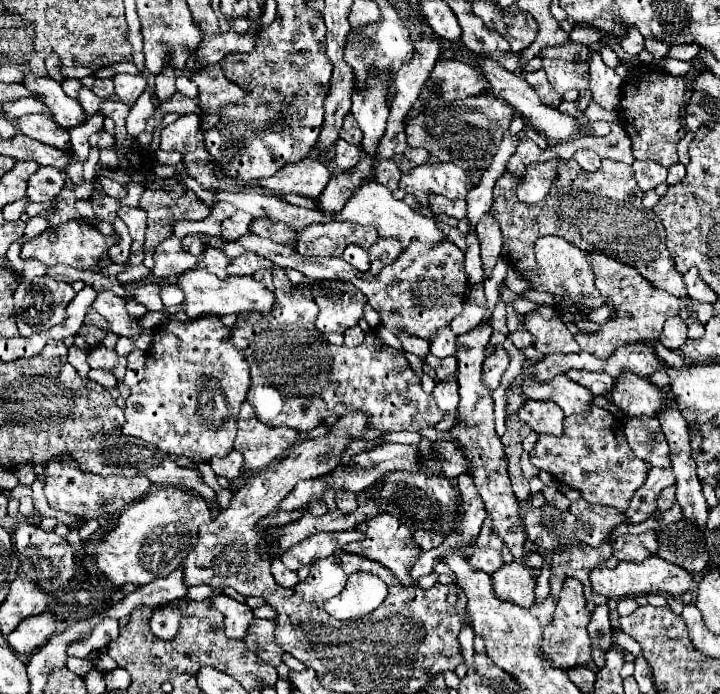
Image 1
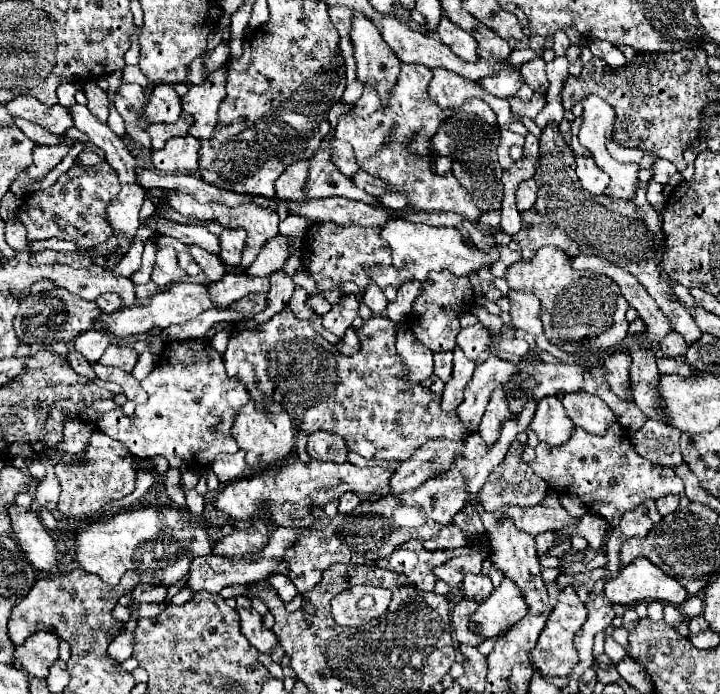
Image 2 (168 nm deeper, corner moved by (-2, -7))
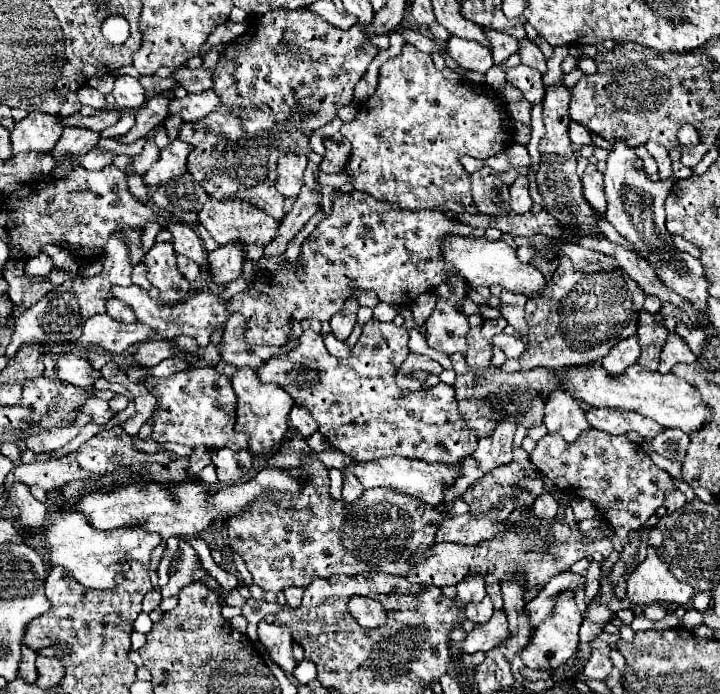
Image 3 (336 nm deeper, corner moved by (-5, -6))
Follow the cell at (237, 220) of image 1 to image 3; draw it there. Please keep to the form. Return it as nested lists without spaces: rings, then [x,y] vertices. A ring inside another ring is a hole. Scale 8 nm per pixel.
[[[224,245],[212,253],[208,253],[212,281],[216,285],[228,285],[236,277],[242,275],[242,249],[238,245]]]

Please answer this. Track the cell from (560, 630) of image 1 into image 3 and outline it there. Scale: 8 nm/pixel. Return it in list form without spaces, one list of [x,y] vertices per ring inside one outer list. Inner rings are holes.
[[[562,591],[556,597],[556,605],[554,605],[552,615],[536,627],[530,643],[520,651],[524,665],[530,669],[558,669],[558,667],[562,667],[570,657],[574,657],[574,653],[578,649],[580,625],[582,625],[582,615],[574,603],[574,593]]]

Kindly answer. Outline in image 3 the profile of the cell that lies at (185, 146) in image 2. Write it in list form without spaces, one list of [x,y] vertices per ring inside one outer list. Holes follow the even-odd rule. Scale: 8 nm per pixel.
[[[174,139],[166,149],[160,151],[160,159],[146,171],[144,185],[162,185],[178,175],[186,173],[186,161],[192,147],[180,139]]]

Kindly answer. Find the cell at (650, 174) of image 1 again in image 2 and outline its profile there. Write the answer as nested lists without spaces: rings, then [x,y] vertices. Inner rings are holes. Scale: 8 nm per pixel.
[[[657,158],[655,164],[651,166],[651,172],[653,172],[651,180],[659,182],[659,184],[667,184],[671,176],[673,176],[677,170],[675,170],[675,166],[673,166],[669,160],[665,160],[665,158]]]

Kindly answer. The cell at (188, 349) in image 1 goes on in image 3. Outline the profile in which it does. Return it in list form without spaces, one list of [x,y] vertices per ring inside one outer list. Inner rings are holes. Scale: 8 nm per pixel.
[[[214,367],[180,371],[168,379],[148,377],[146,387],[156,395],[160,411],[150,419],[154,425],[152,437],[148,441],[134,437],[134,447],[146,453],[156,453],[158,443],[182,443],[188,447],[204,445],[208,449],[246,449],[248,437],[234,431],[236,423],[236,395],[230,379],[216,373]]]

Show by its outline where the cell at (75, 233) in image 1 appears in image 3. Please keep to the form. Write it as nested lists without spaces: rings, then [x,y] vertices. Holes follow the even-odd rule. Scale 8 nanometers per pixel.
[[[40,253],[38,257],[28,259],[26,265],[24,265],[24,273],[28,277],[44,277],[50,271],[52,271],[52,261],[50,261],[50,257],[46,253]]]

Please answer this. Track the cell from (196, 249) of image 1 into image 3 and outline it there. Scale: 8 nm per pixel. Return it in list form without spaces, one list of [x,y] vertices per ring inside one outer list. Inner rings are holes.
[[[178,255],[178,269],[180,269],[180,273],[182,273],[188,281],[194,281],[194,279],[200,275],[198,263],[194,263],[192,259],[186,259],[186,257],[182,257],[182,255]]]

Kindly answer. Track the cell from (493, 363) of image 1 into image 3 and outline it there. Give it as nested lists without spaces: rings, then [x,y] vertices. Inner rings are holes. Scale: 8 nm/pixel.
[[[500,421],[490,437],[478,441],[472,459],[476,459],[478,467],[482,467],[484,473],[490,473],[496,467],[512,463],[512,439],[516,431],[514,427],[516,425],[512,421]]]

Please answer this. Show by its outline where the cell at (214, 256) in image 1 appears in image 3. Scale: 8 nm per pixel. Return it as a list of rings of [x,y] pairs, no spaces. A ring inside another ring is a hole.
[[[170,221],[166,223],[166,229],[172,233],[172,245],[174,245],[174,251],[180,253],[180,255],[186,255],[190,259],[194,259],[198,265],[206,267],[206,251],[204,251],[204,245],[200,241],[200,237],[196,235],[194,229],[190,229],[188,225],[184,223],[178,223],[178,221]]]

